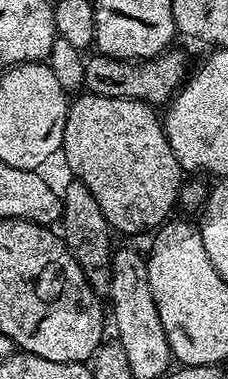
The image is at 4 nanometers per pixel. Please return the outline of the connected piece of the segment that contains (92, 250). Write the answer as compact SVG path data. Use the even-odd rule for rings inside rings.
M73 178L70 181L65 192L60 193L59 235L64 240L69 253L75 258L75 262L79 262L79 270L83 270L83 274L94 292L105 298L109 295L109 287L113 281L111 266L115 251L115 243L113 244L112 240L114 237L111 235L107 218L103 218L103 210L99 210L99 202L95 202L95 194L91 194L91 190L87 190L87 186L83 186L81 180Z

